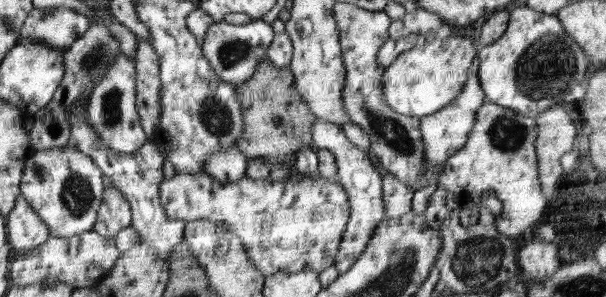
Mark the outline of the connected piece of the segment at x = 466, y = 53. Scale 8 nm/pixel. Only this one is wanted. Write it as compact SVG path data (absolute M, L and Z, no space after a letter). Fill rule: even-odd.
M458 35L445 39L432 38L404 52L385 68L383 90L386 103L394 111L419 120L448 107L462 92L464 82L468 80L468 70L476 55L472 38Z

